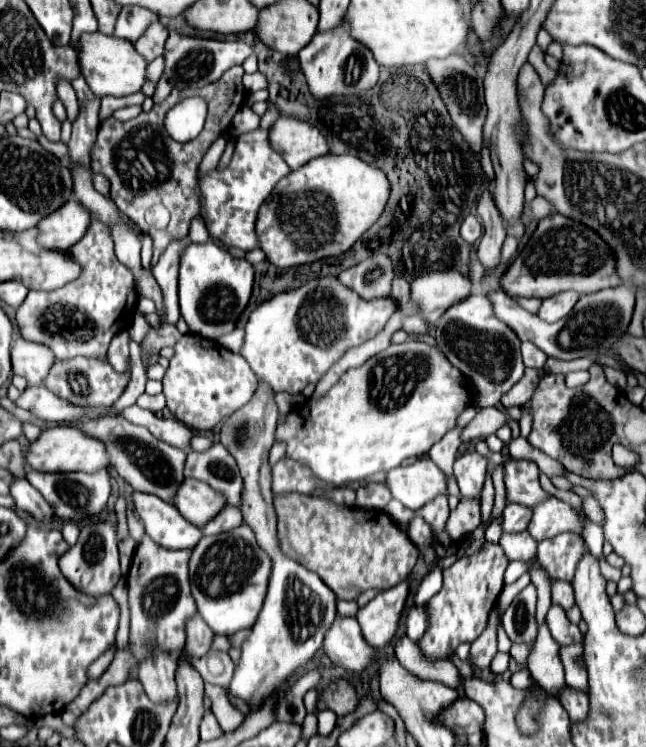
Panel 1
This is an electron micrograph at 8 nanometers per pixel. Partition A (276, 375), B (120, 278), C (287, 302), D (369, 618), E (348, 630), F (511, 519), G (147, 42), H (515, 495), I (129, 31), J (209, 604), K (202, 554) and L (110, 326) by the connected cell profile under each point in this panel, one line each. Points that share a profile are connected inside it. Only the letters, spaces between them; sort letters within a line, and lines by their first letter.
A C
B L
D
E
F
G
H
I
J K

